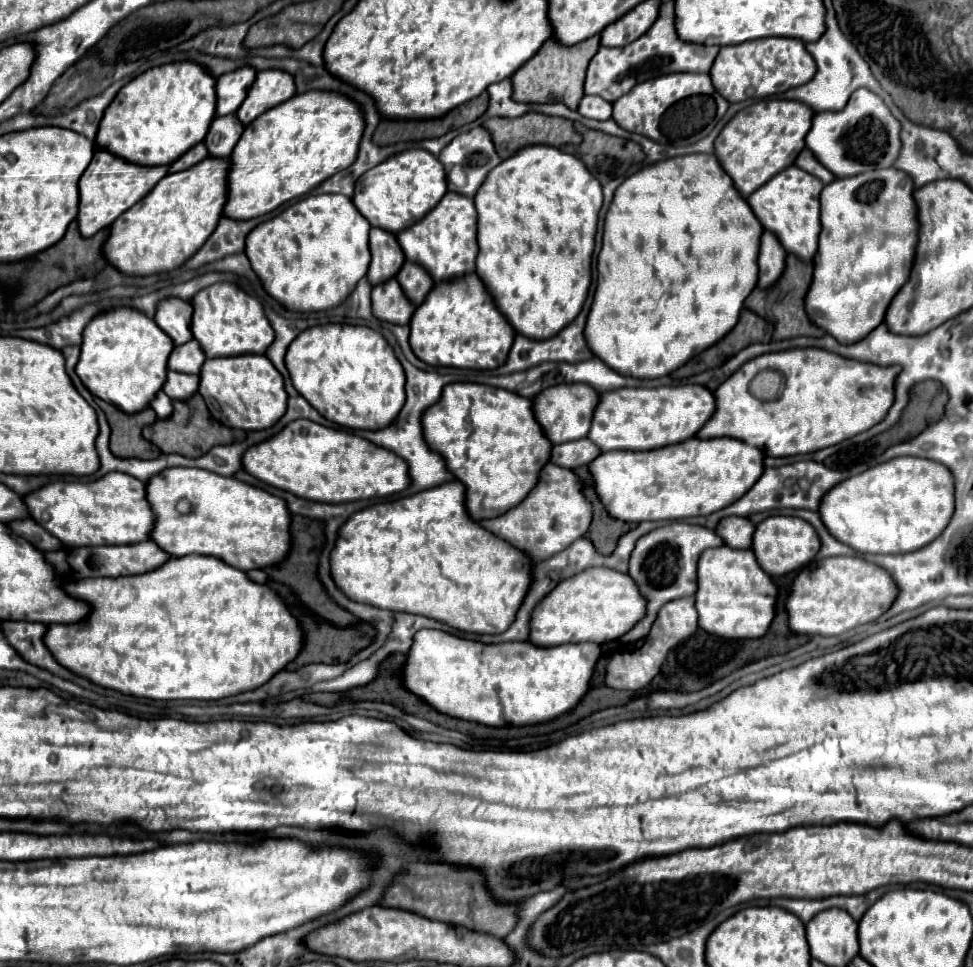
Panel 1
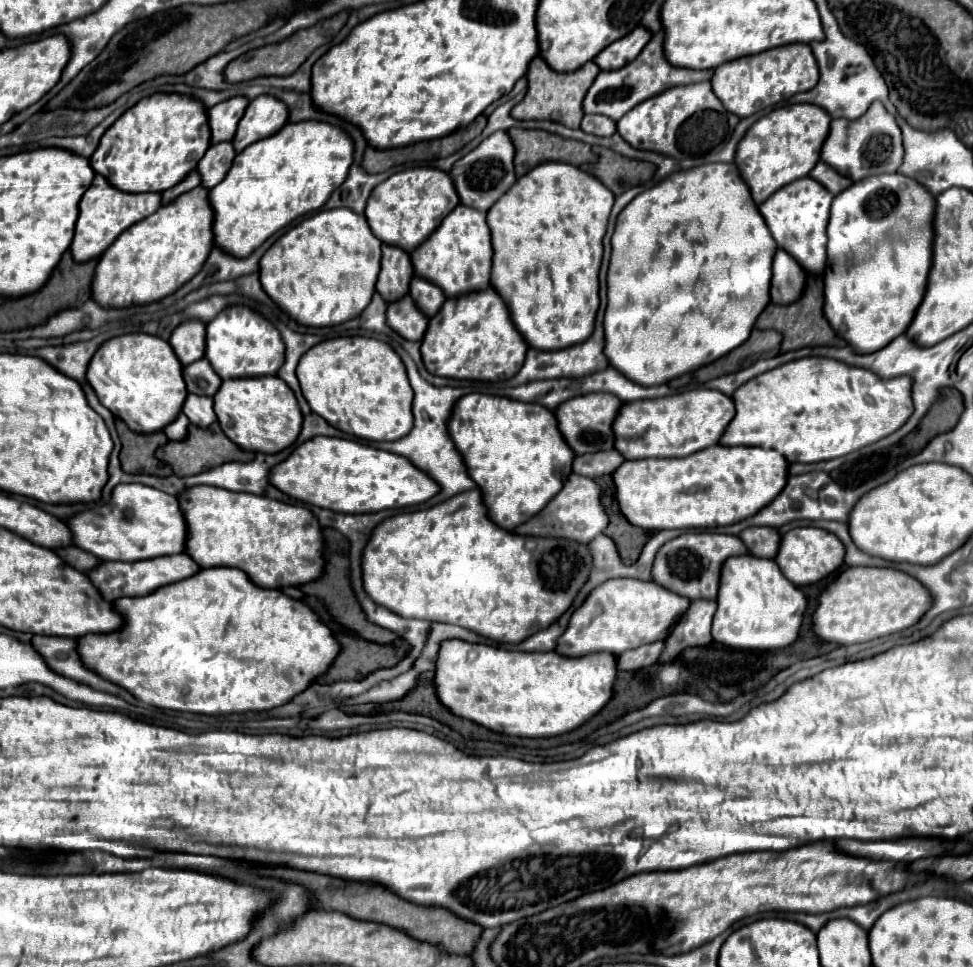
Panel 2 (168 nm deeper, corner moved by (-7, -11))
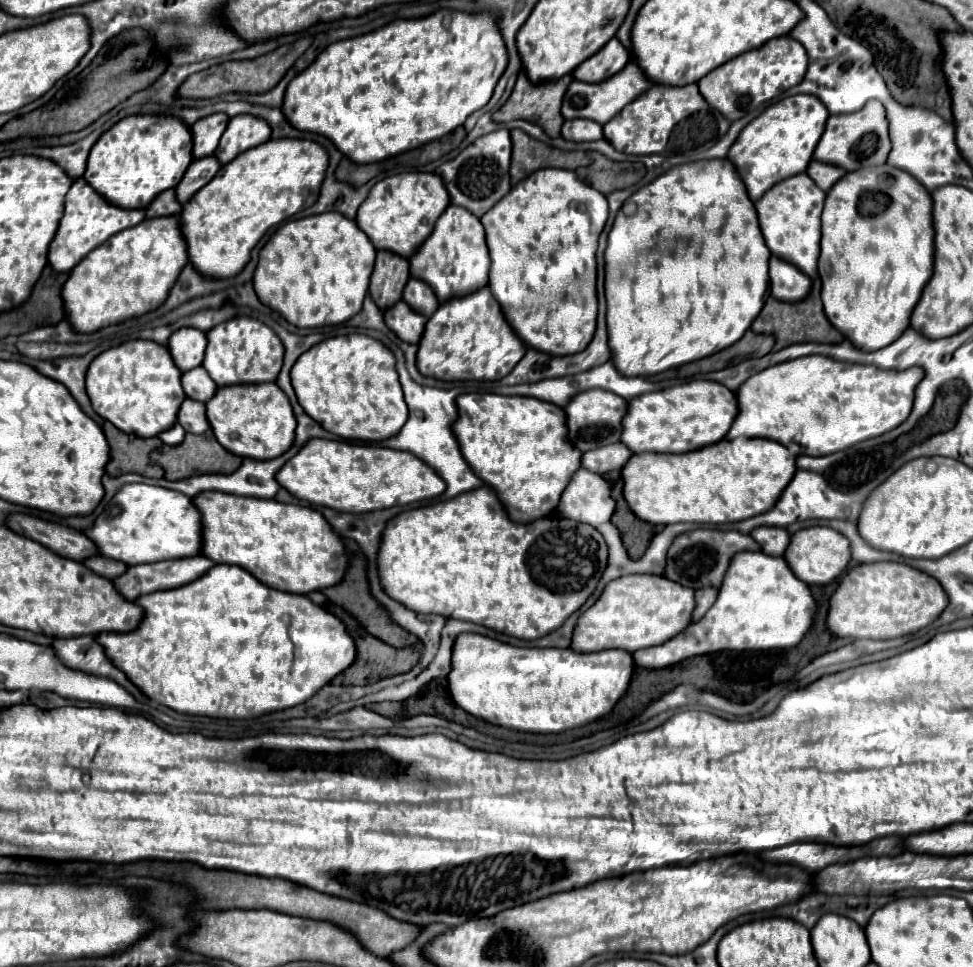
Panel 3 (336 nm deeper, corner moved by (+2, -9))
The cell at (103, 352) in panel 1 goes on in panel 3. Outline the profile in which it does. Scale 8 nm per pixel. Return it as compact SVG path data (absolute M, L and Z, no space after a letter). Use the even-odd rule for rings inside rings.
M143 339L125 341L97 355L87 369L87 395L99 417L137 437L155 437L173 427L177 409L185 399L181 371L175 367L167 347Z

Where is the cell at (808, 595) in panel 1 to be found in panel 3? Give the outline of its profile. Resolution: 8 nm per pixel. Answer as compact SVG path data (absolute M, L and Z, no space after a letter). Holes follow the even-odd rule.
M867 563L847 571L829 597L827 629L849 639L893 639L927 627L947 605L941 585L905 563Z

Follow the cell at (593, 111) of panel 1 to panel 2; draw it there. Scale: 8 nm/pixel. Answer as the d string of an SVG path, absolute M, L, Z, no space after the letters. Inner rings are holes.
M584 115L582 131L598 137L610 137L616 133L616 123L606 115Z

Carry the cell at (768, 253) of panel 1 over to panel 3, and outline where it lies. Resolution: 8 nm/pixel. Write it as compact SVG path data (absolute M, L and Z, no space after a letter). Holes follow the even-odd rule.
M771 257L769 261L769 277L771 277L771 295L779 301L801 301L811 289L811 279L805 277L795 265L781 261L779 257Z

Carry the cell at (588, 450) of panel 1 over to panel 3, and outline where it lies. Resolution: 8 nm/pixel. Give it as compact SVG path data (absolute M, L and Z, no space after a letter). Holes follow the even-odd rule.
M623 443L605 445L601 449L593 449L589 453L583 453L581 467L585 467L587 471L593 471L593 473L607 473L613 469L621 469L631 455L633 453Z

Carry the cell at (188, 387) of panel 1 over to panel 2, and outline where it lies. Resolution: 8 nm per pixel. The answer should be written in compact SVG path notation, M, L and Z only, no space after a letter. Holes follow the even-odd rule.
M190 393L190 395L186 397L186 403L184 403L182 411L184 411L184 415L190 419L192 425L206 429L206 427L210 427L210 425L216 421L216 413L214 413L212 405L214 405L214 403L212 403L212 397Z

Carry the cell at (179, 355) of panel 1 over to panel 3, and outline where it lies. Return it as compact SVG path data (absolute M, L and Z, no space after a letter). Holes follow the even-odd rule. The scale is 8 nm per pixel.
M195 367L183 373L181 377L181 385L187 397L193 397L195 401L209 401L217 389L217 385L213 383L213 379L205 373L203 367Z

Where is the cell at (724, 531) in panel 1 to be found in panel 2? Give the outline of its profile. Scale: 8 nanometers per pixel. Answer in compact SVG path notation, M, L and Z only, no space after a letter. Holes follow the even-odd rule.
M750 527L740 533L742 541L756 557L774 559L780 549L780 533L772 527Z

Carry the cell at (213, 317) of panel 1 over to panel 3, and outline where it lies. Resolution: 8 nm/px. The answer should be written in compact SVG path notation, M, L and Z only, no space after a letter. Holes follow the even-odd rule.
M233 317L207 331L207 349L203 367L217 385L265 383L275 381L283 365L281 339L261 321L251 317Z

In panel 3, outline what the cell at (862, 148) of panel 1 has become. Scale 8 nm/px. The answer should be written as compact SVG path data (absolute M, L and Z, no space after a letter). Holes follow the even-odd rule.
M873 99L861 111L855 111L849 115L831 115L827 119L825 133L821 135L813 151L813 159L843 167L847 171L857 171L863 167L885 165L889 151L891 151L891 141L889 141L887 113L885 113L885 107Z

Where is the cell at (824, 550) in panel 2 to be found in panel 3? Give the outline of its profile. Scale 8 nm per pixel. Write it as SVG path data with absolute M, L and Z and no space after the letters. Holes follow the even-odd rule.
M809 527L799 529L791 535L791 543L783 555L787 559L787 565L795 573L797 579L809 583L809 585L827 585L835 581L851 561L849 555L849 539L837 533L831 527Z

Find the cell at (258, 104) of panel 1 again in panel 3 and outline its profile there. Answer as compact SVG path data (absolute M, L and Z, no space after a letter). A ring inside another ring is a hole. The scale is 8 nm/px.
M249 113L235 115L235 117L231 117L231 121L221 137L215 157L219 157L221 163L229 163L241 151L261 145L261 143L269 141L269 137L271 137L271 125L265 119L249 115Z

